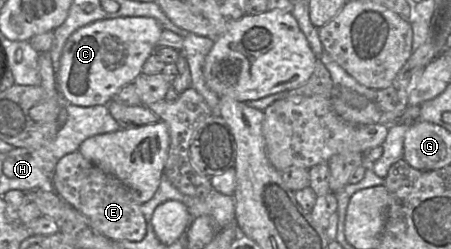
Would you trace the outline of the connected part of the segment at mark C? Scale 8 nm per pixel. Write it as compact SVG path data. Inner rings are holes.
M150 17L100 20L76 30L64 45L57 86L61 96L75 106L108 105L119 90L142 74L147 58L155 52L164 28Z

